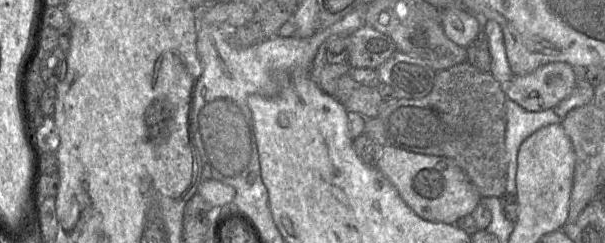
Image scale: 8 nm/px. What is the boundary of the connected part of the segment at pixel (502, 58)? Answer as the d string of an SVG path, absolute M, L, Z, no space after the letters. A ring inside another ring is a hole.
M487 20L483 30L488 37L491 53L491 75L500 83L506 97L527 111L540 112L552 109L566 97L568 97L576 86L577 77L575 69L564 62L551 62L539 66L527 75L514 74L509 66L503 30L494 20Z

